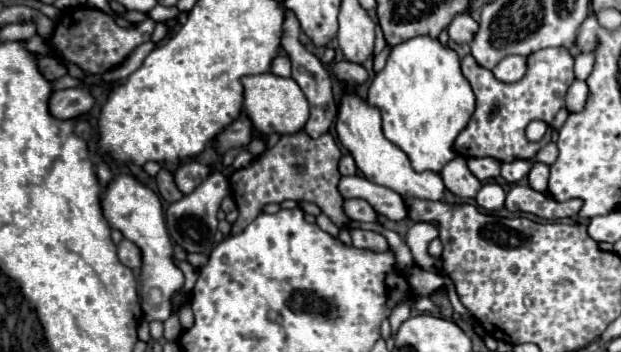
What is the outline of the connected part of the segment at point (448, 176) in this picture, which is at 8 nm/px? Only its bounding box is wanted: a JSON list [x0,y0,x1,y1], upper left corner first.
[441,156,481,198]

